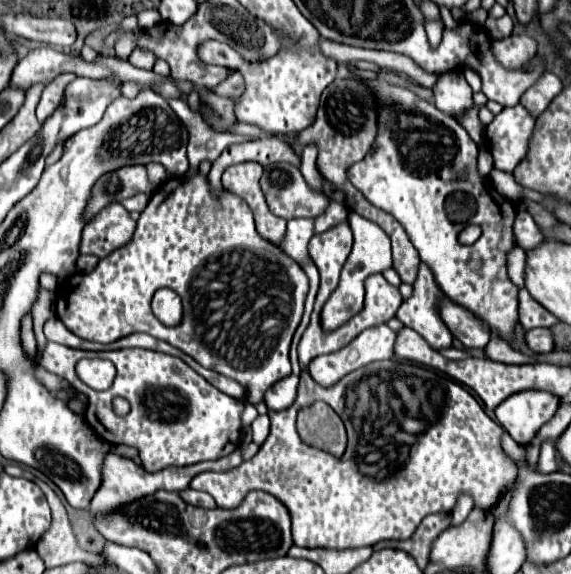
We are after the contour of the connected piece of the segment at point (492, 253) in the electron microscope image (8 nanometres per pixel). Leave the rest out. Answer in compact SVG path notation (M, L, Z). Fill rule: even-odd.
M367 81L367 83L369 83L369 85L373 87L373 91L375 91L375 97L377 97L377 101L381 101L381 103L379 103L379 113L381 113L381 117L379 117L379 135L377 135L377 141L375 141L375 149L373 149L373 153L371 153L371 155L367 155L367 157L365 157L363 161L359 161L359 163L355 163L355 165L351 165L351 167L349 167L349 171L347 171L347 177L349 177L349 181L351 181L351 183L353 183L353 185L355 185L355 187L357 187L357 189L359 189L359 191L361 191L361 193L363 193L363 195L367 197L367 201L369 201L369 203L373 203L375 207L379 207L379 209L381 209L381 211L385 211L385 213L391 213L391 215L393 215L393 217L395 217L395 219L397 219L397 221L399 221L399 223L401 223L401 225L405 227L405 231L407 231L407 235L409 235L409 239L411 239L411 243L413 243L413 245L415 245L415 249L419 251L419 257L421 257L421 261L429 265L429 269L433 271L433 277L435 277L435 281L437 281L439 289L441 289L441 291L443 291L443 293L445 293L445 295L447 295L447 297L449 297L451 301L459 303L461 307L469 309L469 311L473 313L473 315L477 315L477 317L479 317L481 321L485 321L485 323L489 325L489 329L491 329L493 333L497 333L497 335L499 335L499 337L501 337L503 341L507 341L507 343L513 343L515 327L517 327L517 321L519 321L519 307L517 307L517 305L519 305L519 297L517 297L517 293L519 293L519 287L517 287L517 285L513 285L513 283L511 283L511 279L509 279L509 275L507 275L507 253L509 253L509 251L511 251L511 249L515 247L515 243L517 243L517 241L515 241L515 235L513 235L513 223L515 223L515 209L513 209L513 207L511 207L511 205L507 203L507 199L503 201L503 197L499 197L499 195L497 195L497 191L493 189L493 185L489 183L489 179L487 179L487 177L479 175L479 171L477 171L477 153L479 153L479 151L477 151L477 145L475 145L475 141L473 141L473 139L469 137L469 133L467 133L467 131L465 131L465 129L463 129L463 127L461 127L461 125L459 125L459 123L457 123L455 119L451 119L449 115L443 115L443 111L439 111L439 109L437 109L437 107L435 107L433 103L421 101L421 99L419 99L419 97L417 97L415 93L411 93L411 91L403 89L403 87L395 87L395 85L389 85L389 83L377 83L377 81ZM509 207L511 207L511 217L509 217L509 221L507 221L507 219L503 217L503 209L509 209ZM471 223L479 225L479 227L483 229L483 233L481 233L481 237L479 237L479 241L477 241L477 243L473 243L473 245L463 245L463 243L459 243L459 233L461 233L461 231L463 231L463 229L465 229L467 225L471 225ZM505 235L509 235L509 247L503 247L503 239L505 239Z

